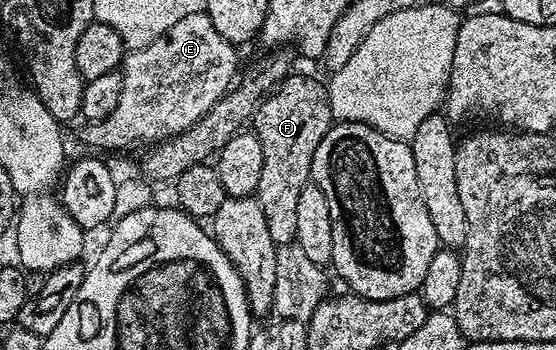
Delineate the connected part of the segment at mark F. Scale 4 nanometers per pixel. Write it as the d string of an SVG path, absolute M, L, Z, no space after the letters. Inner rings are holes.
M291 74L262 101L252 121L252 131L260 138L260 146L264 149L264 171L260 174L260 186L256 199L260 210L264 210L264 218L268 222L268 234L272 234L272 242L276 246L293 244L296 238L296 209L300 190L311 183L312 158L316 154L316 146L324 142L324 134L328 134L331 124L335 123L330 105L330 94L325 83L313 80L310 76Z

